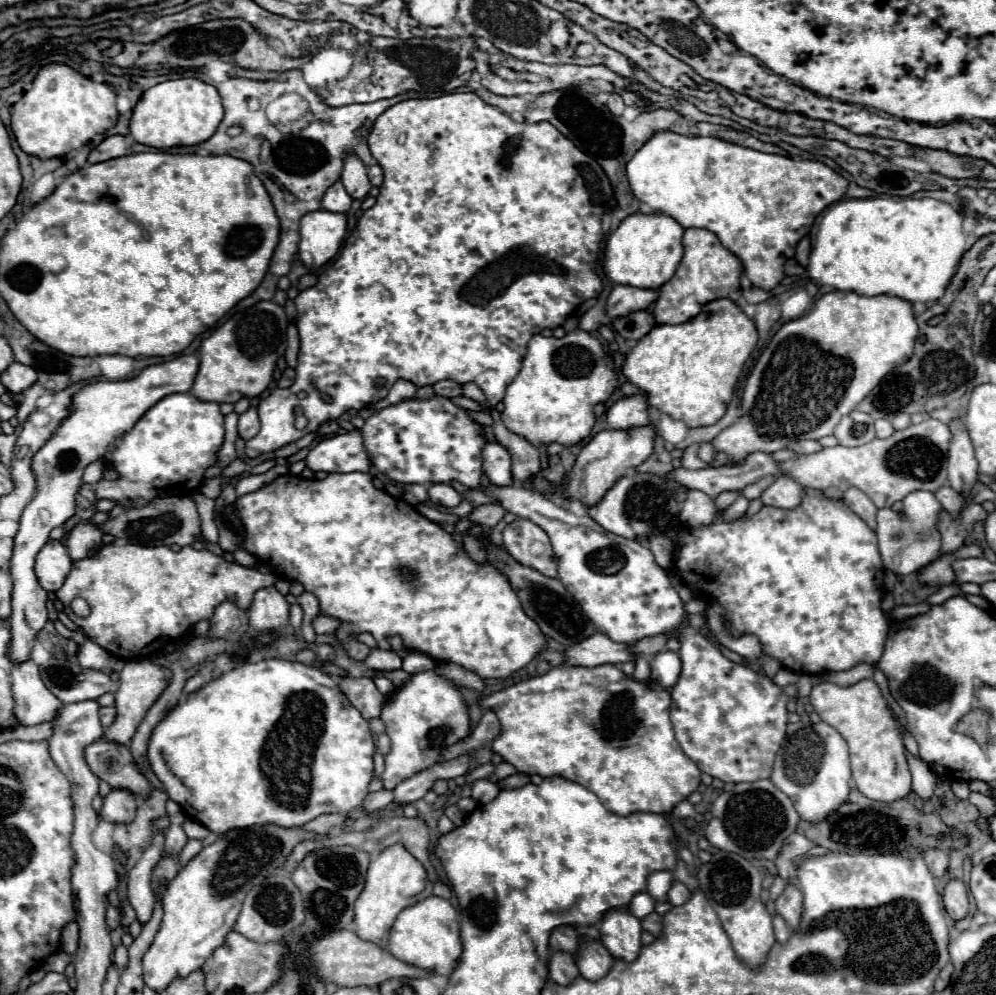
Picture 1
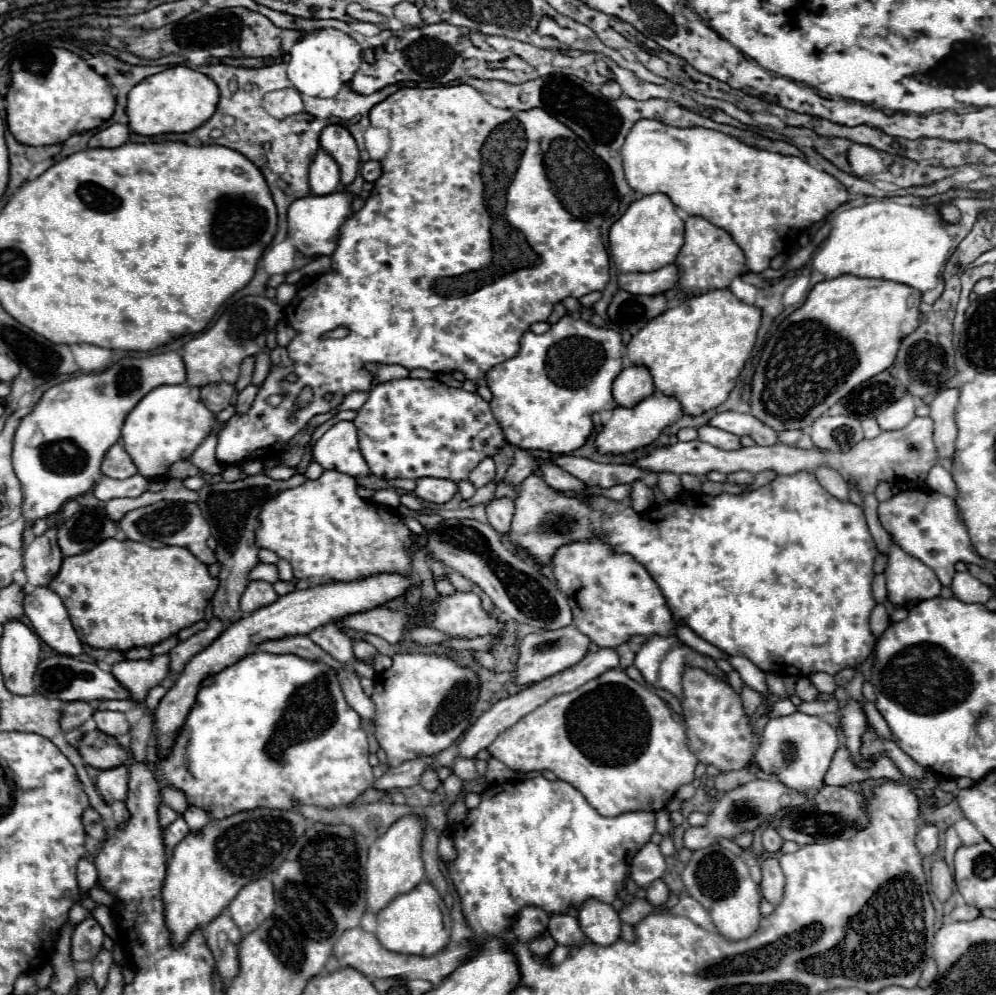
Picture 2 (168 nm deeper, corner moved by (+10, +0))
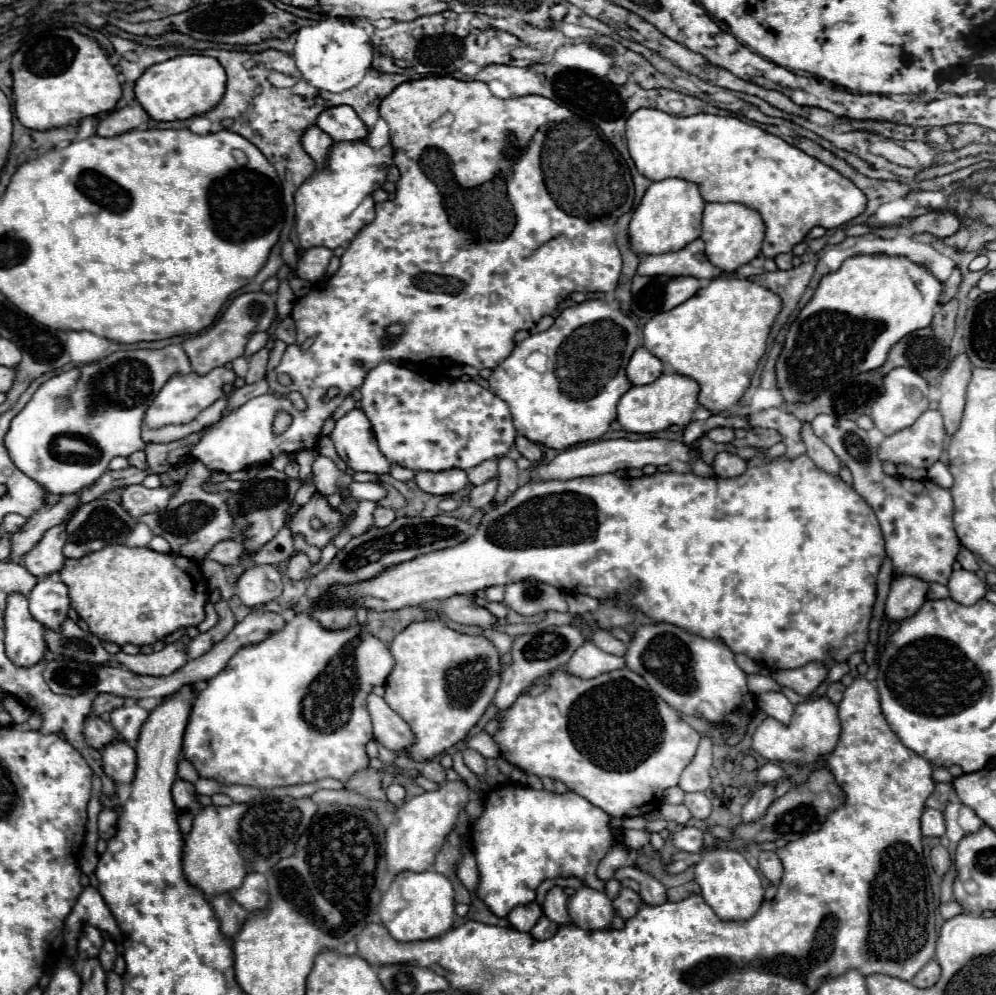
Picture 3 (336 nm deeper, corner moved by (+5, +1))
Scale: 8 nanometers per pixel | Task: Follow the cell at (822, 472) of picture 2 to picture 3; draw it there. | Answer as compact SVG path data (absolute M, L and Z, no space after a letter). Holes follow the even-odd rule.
M804 424L804 428L802 428L802 438L804 438L804 444L806 444L806 454L808 454L808 458L820 468L820 470L824 470L824 472L828 472L828 474L832 474L832 476L838 476L838 472L840 472L840 462L838 462L838 458L834 456L834 452L812 432L812 428L810 428L810 424Z

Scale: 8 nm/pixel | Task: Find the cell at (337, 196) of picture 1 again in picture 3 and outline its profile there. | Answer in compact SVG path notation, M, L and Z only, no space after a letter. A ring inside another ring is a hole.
M312 126L302 134L302 146L308 152L308 156L316 162L318 168L326 168L332 144L334 140L326 132L322 132L318 126Z

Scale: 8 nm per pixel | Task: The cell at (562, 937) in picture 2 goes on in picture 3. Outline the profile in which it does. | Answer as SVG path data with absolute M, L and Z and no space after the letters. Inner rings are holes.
M554 886L548 894L546 894L546 900L542 904L542 910L544 910L544 916L550 918L552 922L556 922L558 926L568 926L572 924L570 920L570 914L568 914L568 896L564 894L562 888Z

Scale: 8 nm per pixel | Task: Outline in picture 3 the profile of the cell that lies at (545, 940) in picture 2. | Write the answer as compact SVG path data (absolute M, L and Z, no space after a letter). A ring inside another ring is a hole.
M542 916L540 922L530 930L530 934L532 934L536 940L548 940L550 936L554 936L554 932L558 932L558 926L556 926L552 920L548 920L546 916Z

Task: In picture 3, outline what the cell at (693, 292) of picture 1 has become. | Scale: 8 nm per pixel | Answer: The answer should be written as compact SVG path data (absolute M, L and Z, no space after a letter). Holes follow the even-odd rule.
M706 204L702 216L702 242L706 258L722 272L736 272L736 268L754 260L760 254L760 244L764 238L764 222L748 206L742 204Z

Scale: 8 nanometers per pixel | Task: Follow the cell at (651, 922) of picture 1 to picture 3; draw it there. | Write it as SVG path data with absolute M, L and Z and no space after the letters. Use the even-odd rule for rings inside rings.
M622 888L620 894L618 894L618 898L614 900L616 914L618 914L620 918L624 918L624 920L636 916L636 912L640 910L642 904L644 904L642 898L640 898L634 890L630 890L630 888Z

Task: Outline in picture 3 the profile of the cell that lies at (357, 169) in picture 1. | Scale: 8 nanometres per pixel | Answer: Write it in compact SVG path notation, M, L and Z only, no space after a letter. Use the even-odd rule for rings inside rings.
M336 106L318 116L316 122L334 142L360 142L368 136L366 126L350 106Z

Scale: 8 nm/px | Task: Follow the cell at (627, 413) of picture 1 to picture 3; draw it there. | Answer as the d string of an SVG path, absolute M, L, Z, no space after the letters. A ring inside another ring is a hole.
M638 348L626 366L626 376L634 386L652 384L658 376L662 376L662 372L664 364L656 356L652 356L646 348Z

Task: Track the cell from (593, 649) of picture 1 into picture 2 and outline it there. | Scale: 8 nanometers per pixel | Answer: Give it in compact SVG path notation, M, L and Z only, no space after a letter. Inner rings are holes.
M575 625L525 635L519 641L519 657L517 657L517 663L515 663L513 683L515 685L531 685L531 683L543 681L545 677L551 677L559 671L573 667L585 655L587 655L587 637Z

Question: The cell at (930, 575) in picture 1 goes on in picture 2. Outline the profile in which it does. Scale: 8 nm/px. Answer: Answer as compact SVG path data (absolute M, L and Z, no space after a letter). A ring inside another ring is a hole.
M891 543L885 577L887 597L895 607L909 607L917 601L933 599L941 591L935 573L915 557L901 551L895 543Z

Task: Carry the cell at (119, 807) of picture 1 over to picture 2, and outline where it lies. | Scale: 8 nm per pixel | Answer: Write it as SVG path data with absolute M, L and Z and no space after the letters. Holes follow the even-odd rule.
M127 765L101 769L99 775L97 775L97 789L107 803L125 801L125 797L127 797L127 779L129 779Z

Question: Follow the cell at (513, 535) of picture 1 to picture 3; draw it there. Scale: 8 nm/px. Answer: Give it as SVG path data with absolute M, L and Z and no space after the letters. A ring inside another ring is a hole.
M508 456L498 460L498 480L500 484L498 484L496 498L492 500L492 506L504 504L518 490L518 468L516 462L510 460Z

